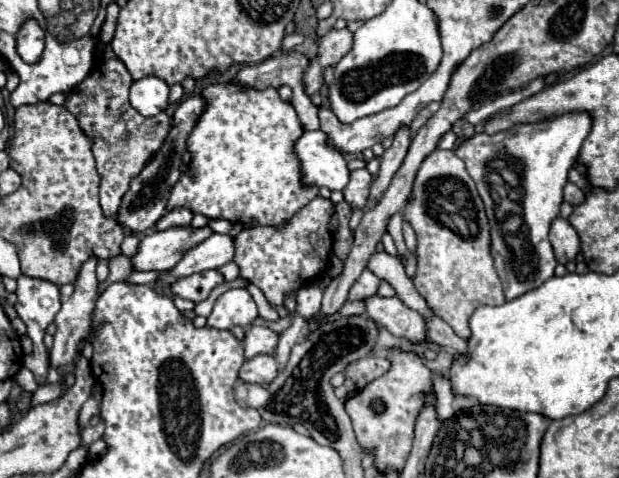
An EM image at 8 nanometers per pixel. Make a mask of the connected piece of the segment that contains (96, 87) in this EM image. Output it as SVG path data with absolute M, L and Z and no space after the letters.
M109 59L97 65L87 79L67 93L65 107L77 117L81 129L93 137L93 155L97 171L101 175L101 209L105 215L115 215L125 191L133 177L141 173L151 155L161 147L171 119L167 117L143 117L129 105L129 87L133 79L127 67L119 59Z

